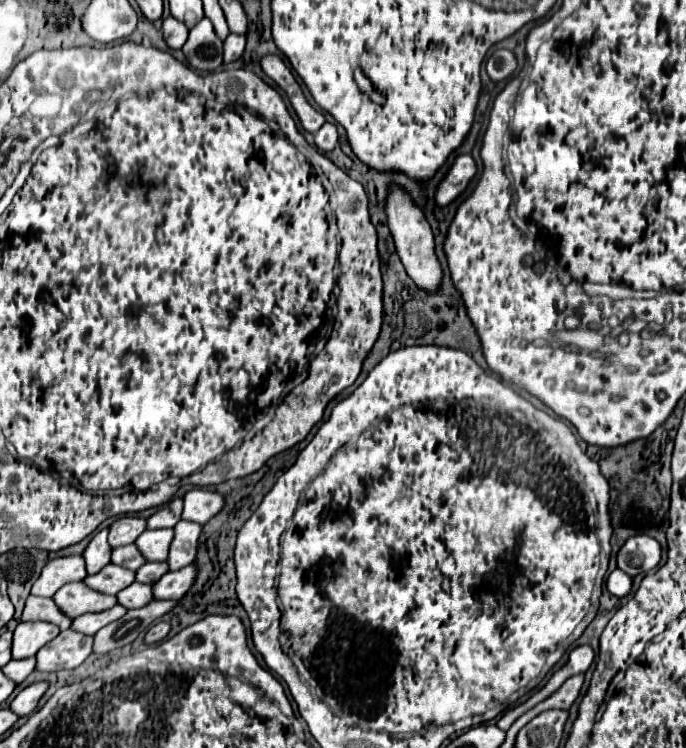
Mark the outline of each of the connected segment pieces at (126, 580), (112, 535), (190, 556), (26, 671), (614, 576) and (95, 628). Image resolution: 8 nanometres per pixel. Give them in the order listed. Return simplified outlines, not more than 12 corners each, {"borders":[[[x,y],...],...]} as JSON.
{"borders":[[[107,564],[83,582],[101,594],[117,594],[135,572]],[[137,516],[117,518],[109,526],[109,546],[133,544],[145,530]],[[177,522],[169,548],[169,570],[195,560],[201,524]],[[35,658],[11,660],[3,674],[21,684],[33,670]],[[613,570],[607,590],[617,598],[627,596],[633,584],[631,576]],[[123,606],[73,618],[71,630],[93,636],[127,612]]]}

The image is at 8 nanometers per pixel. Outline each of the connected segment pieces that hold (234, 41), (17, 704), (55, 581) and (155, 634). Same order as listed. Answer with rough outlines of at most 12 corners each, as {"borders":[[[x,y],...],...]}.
{"borders":[[[229,34],[223,42],[223,62],[237,60],[245,50],[245,36]],[[47,682],[23,688],[9,706],[21,716],[37,708],[39,698],[47,690]],[[81,556],[53,558],[31,594],[51,598],[87,576]],[[157,622],[147,630],[147,644],[161,642],[169,634],[167,622]]]}

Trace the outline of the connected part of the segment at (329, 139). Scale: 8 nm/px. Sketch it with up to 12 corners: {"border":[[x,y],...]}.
{"border":[[323,124],[315,134],[315,144],[323,152],[338,145],[333,124]]}

